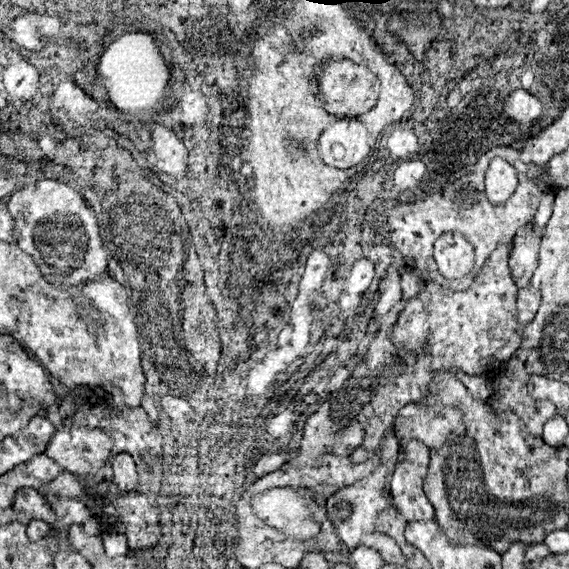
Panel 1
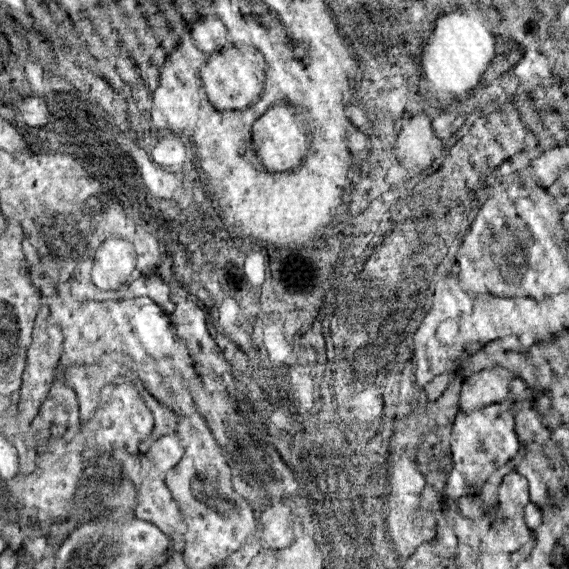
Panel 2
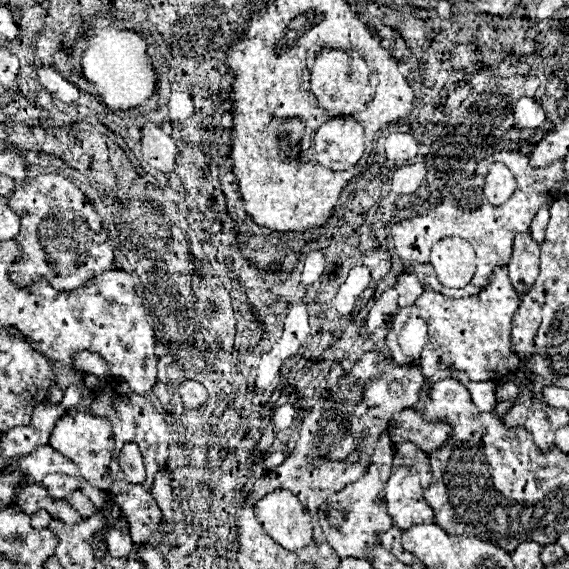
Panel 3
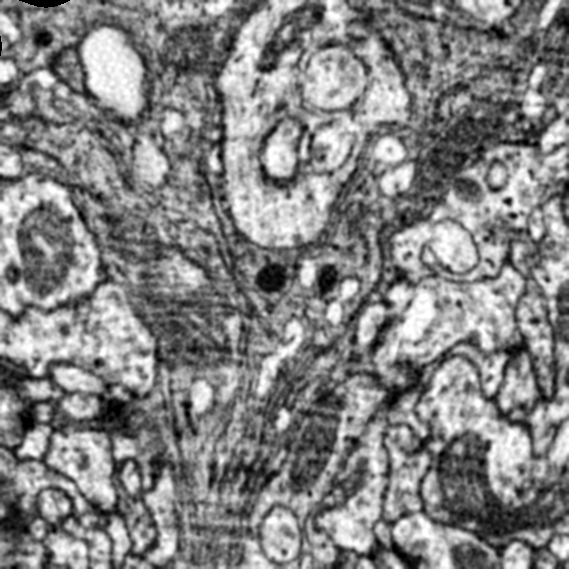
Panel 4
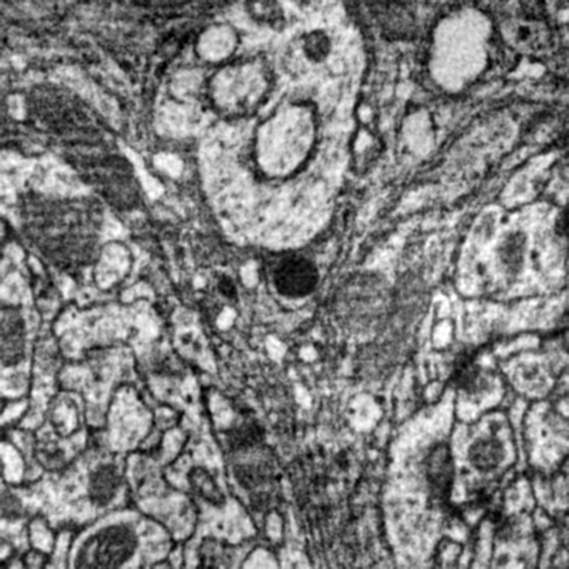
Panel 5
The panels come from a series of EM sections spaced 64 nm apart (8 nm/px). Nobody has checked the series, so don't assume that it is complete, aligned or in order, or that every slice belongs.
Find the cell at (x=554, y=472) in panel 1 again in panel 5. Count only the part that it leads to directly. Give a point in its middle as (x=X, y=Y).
(x=92, y=485)

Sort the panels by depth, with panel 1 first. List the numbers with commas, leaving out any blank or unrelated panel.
1, 3, 4, 2, 5

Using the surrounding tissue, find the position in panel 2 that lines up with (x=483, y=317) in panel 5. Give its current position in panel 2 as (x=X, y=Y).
(x=491, y=314)

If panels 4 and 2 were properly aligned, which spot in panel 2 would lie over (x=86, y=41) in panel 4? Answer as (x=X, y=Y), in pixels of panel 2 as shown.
(x=485, y=31)

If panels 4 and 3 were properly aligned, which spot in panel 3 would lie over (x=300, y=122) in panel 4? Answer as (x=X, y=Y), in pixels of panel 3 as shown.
(x=306, y=115)

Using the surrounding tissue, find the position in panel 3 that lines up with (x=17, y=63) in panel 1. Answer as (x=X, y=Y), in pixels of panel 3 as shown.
(x=0, y=53)

